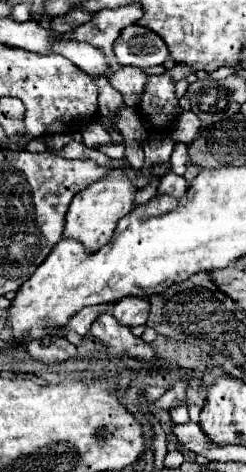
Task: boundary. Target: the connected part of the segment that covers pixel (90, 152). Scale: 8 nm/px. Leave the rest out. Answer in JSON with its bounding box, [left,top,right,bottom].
[59,140,111,164]

